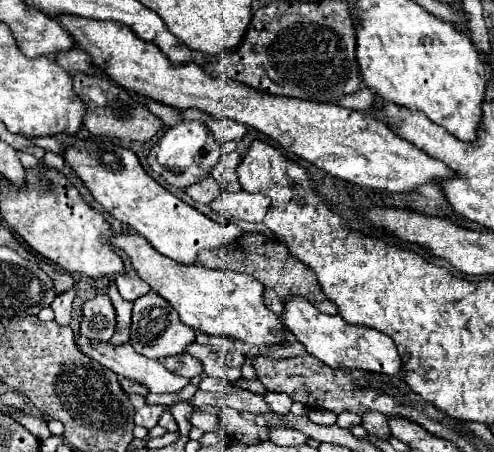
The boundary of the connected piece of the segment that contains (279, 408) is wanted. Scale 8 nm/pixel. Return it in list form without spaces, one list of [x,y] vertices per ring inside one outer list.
[[[266,391],[262,393],[264,401],[268,403],[268,407],[278,413],[278,415],[284,415],[290,411],[290,405],[292,405],[292,399],[286,395],[286,393],[274,393],[274,391]]]

